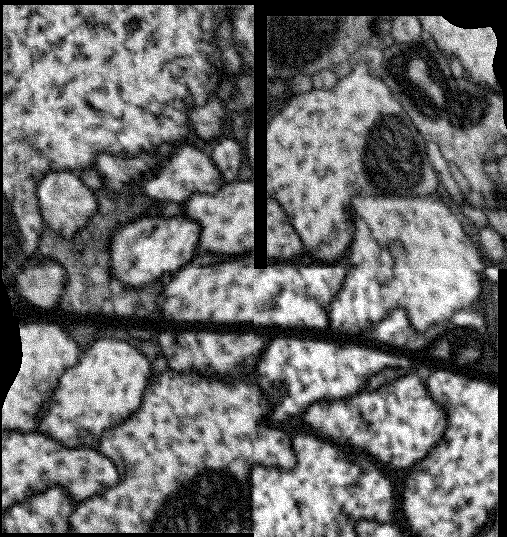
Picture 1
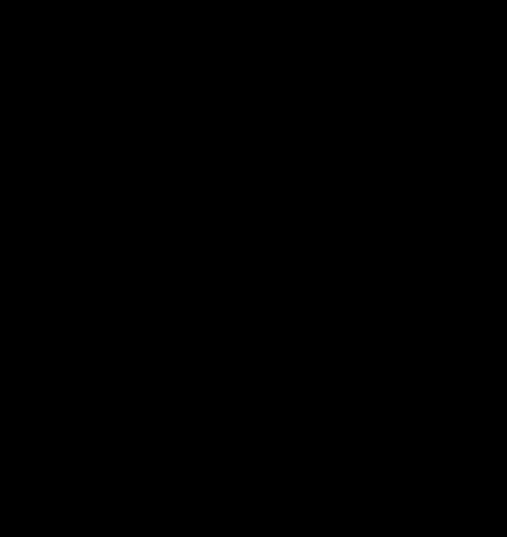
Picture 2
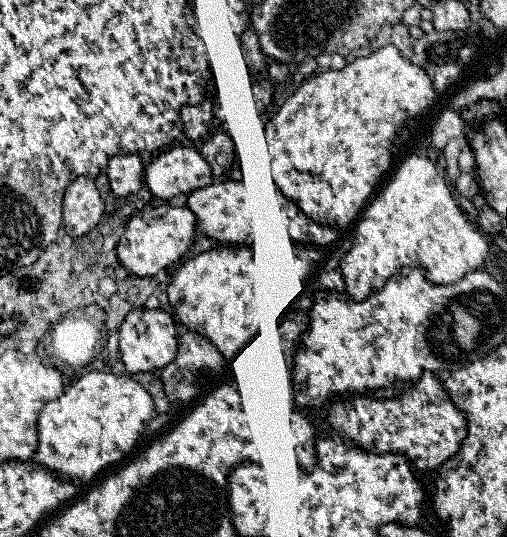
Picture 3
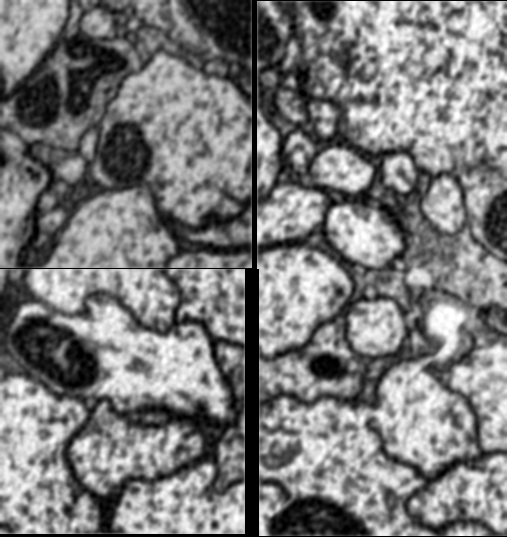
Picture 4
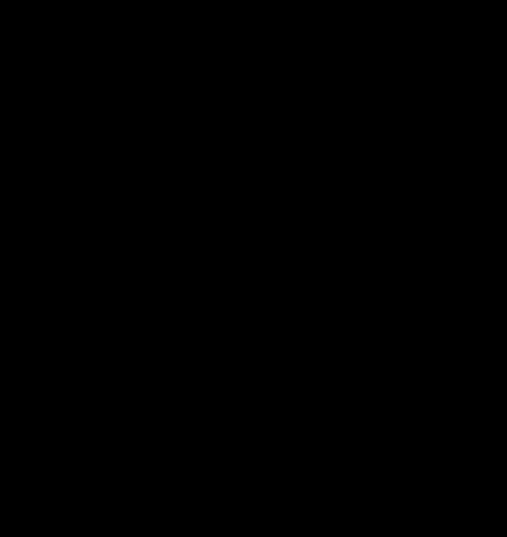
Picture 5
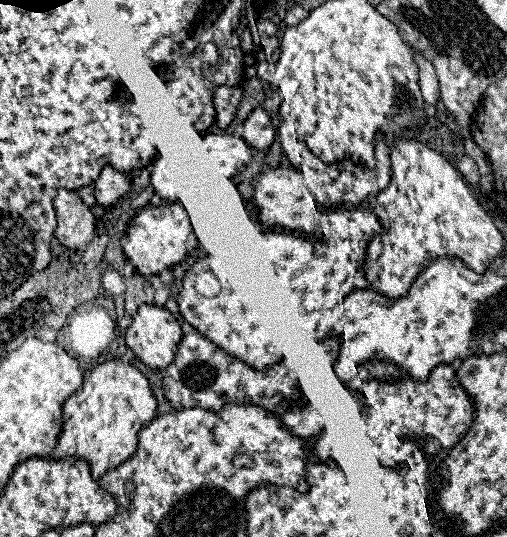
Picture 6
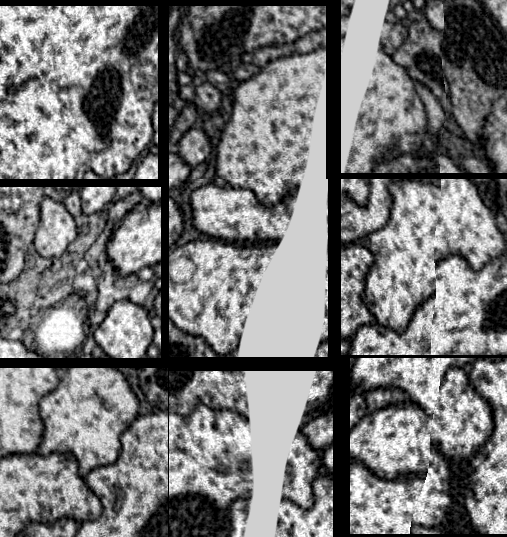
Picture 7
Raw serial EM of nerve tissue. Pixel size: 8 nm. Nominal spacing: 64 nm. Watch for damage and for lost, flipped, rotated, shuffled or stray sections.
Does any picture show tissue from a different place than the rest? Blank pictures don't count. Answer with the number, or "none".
none

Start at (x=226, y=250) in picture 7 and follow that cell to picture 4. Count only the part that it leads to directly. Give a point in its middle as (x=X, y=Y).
(x=272, y=297)

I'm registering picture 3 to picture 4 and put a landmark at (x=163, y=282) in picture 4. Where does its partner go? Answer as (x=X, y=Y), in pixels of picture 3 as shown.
(x=353, y=251)

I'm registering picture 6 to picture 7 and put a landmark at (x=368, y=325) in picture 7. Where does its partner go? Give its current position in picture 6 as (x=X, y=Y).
(x=364, y=291)

